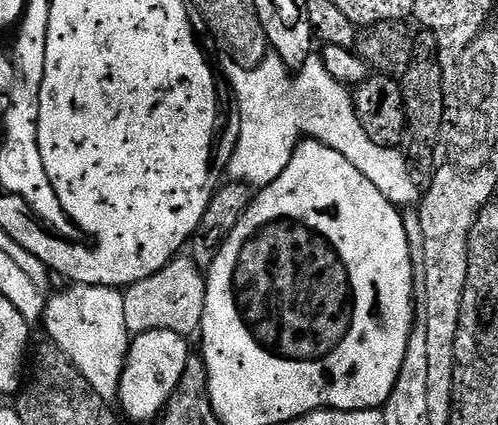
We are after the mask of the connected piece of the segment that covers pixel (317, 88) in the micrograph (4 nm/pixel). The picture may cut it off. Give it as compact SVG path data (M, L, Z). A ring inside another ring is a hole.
M272 52L263 55L260 59L262 59L260 64L253 70L252 74L248 75L246 79L238 78L232 84L235 89L235 96L244 98L243 106L236 110L236 115L242 122L247 121L248 115L254 115L255 126L248 127L247 125L244 129L241 129L239 134L238 160L240 156L241 162L244 163L245 179L250 180L250 177L256 177L256 186L260 188L276 181L279 174L282 174L282 171L289 165L296 145L306 137L307 139L317 140L322 145L330 146L332 150L337 150L338 154L342 154L359 173L369 178L370 182L373 182L374 186L377 186L378 190L383 192L384 196L387 196L388 200L397 207L406 208L406 206L414 204L416 206L419 203L422 192L413 178L405 154L397 148L376 146L368 138L357 118L351 91L347 88L347 85L336 81L331 76L319 55L311 54L307 58L295 75L297 77L294 82L292 82L291 71L277 53Z

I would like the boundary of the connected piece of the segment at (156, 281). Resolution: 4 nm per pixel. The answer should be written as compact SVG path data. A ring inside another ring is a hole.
M179 256L158 274L129 285L123 298L129 333L137 336L152 329L166 329L183 336L193 335L199 329L202 310L205 309L206 284L207 279L199 265L193 263L191 257Z

